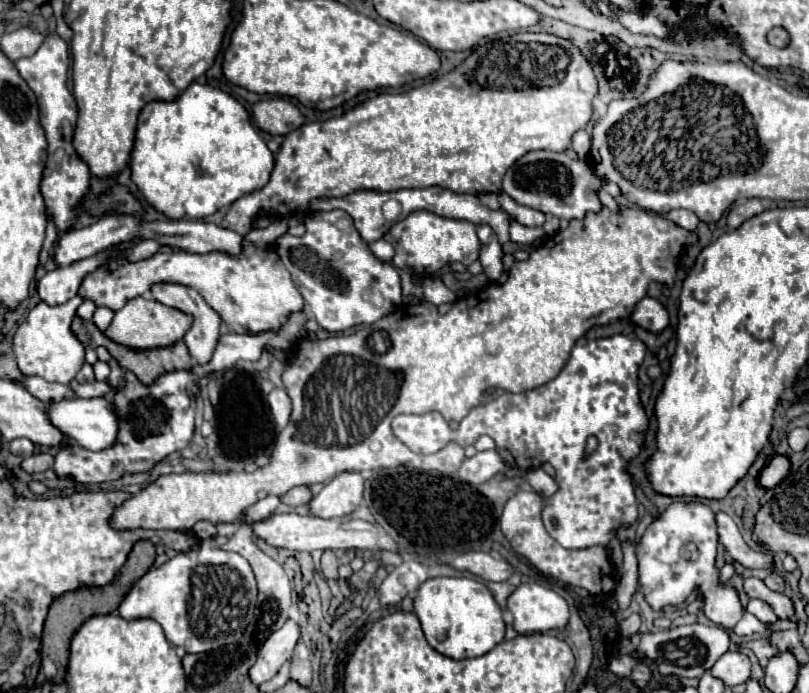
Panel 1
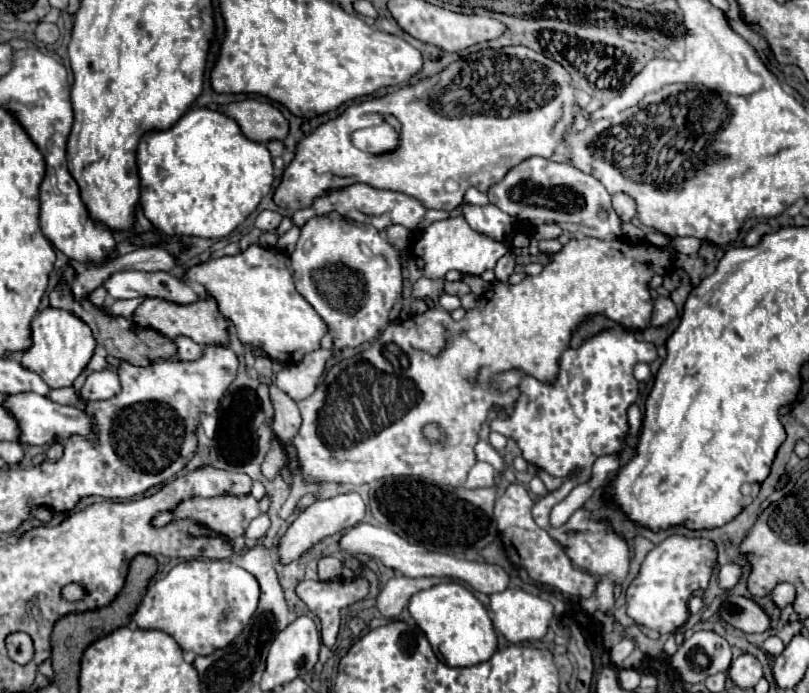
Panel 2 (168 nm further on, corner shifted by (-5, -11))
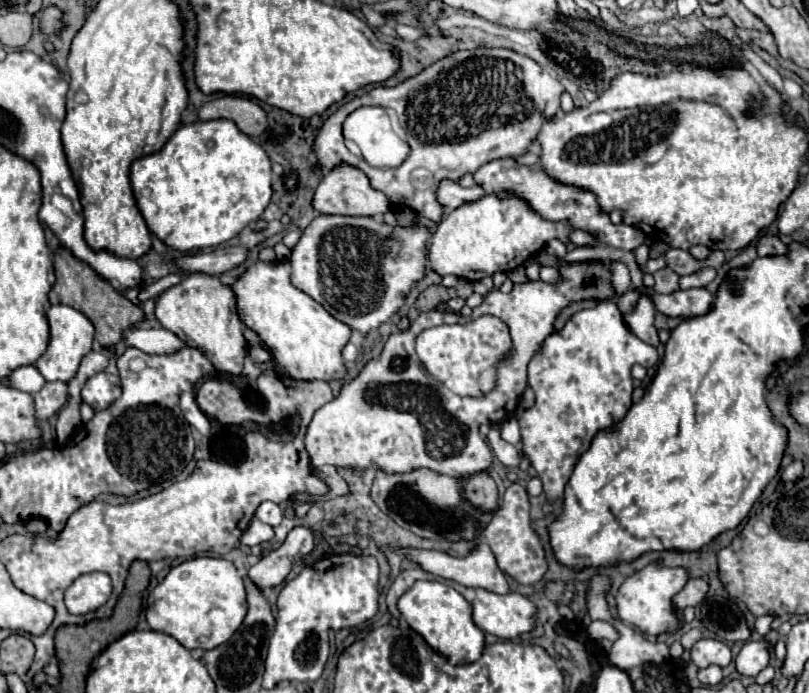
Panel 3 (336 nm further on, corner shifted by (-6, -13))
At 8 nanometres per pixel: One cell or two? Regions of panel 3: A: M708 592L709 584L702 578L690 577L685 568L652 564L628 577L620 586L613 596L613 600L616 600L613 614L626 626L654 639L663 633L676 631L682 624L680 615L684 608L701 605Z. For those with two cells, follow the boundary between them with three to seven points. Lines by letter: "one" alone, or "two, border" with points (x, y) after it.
A: two, border (691, 578), (672, 598), (673, 609), (679, 615)

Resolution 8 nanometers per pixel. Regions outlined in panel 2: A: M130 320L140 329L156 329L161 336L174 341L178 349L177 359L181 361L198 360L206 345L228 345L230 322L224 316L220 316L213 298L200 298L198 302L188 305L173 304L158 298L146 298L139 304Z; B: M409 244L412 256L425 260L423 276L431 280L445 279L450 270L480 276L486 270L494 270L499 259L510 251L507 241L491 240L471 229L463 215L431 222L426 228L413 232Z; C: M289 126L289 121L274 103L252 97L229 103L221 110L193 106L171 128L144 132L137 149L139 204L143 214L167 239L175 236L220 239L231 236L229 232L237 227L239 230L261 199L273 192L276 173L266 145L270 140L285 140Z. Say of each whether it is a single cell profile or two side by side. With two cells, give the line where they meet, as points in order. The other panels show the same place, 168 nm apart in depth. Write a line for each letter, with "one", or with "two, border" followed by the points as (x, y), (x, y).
A: two, border (173, 340), (178, 336), (185, 335), (205, 345)
B: one
C: two, border (220, 110), (236, 122), (240, 131), (247, 138), (265, 145)

